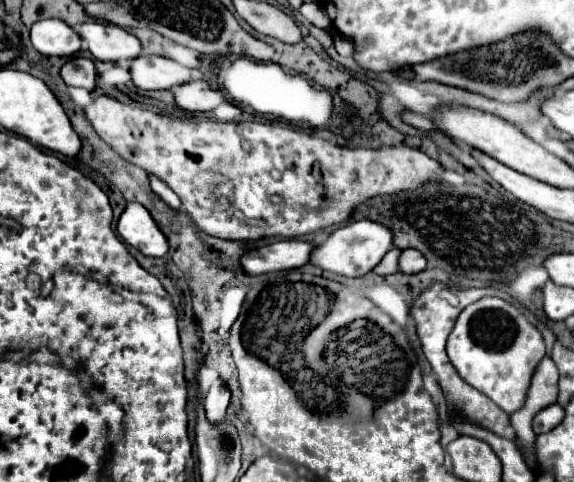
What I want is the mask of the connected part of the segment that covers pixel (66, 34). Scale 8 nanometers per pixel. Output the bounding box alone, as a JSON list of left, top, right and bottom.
[31,19,81,57]

